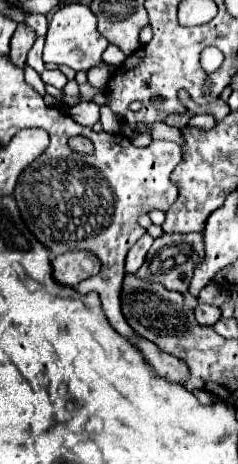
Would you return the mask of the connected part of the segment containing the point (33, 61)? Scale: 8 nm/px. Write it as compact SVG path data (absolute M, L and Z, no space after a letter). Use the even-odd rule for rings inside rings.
M38 37L36 43L32 45L32 49L28 51L28 57L26 57L26 65L32 67L34 71L42 73L44 71L44 61L42 61L42 47L44 47L44 37Z

